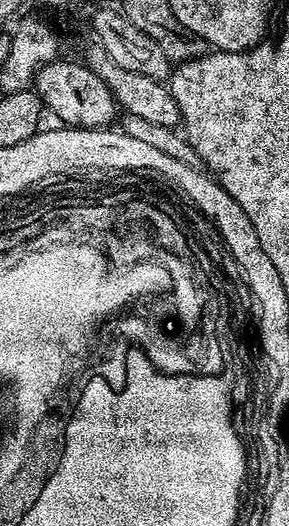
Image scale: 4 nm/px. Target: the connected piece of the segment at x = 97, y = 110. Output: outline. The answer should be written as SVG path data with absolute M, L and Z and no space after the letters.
M67 57L48 63L36 74L34 90L40 96L45 107L54 109L58 117L69 127L83 129L104 129L115 115L118 115L116 98L112 90L105 85L102 77L98 77L83 62L71 63Z

